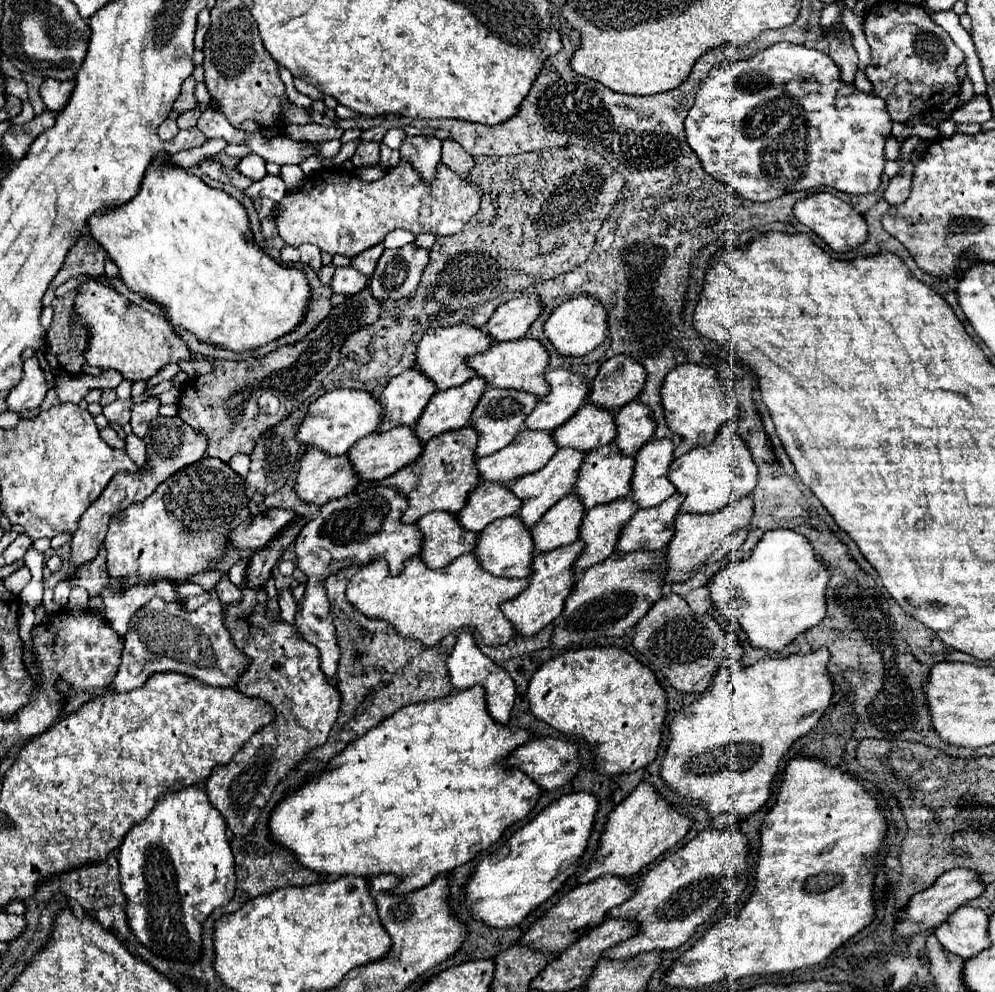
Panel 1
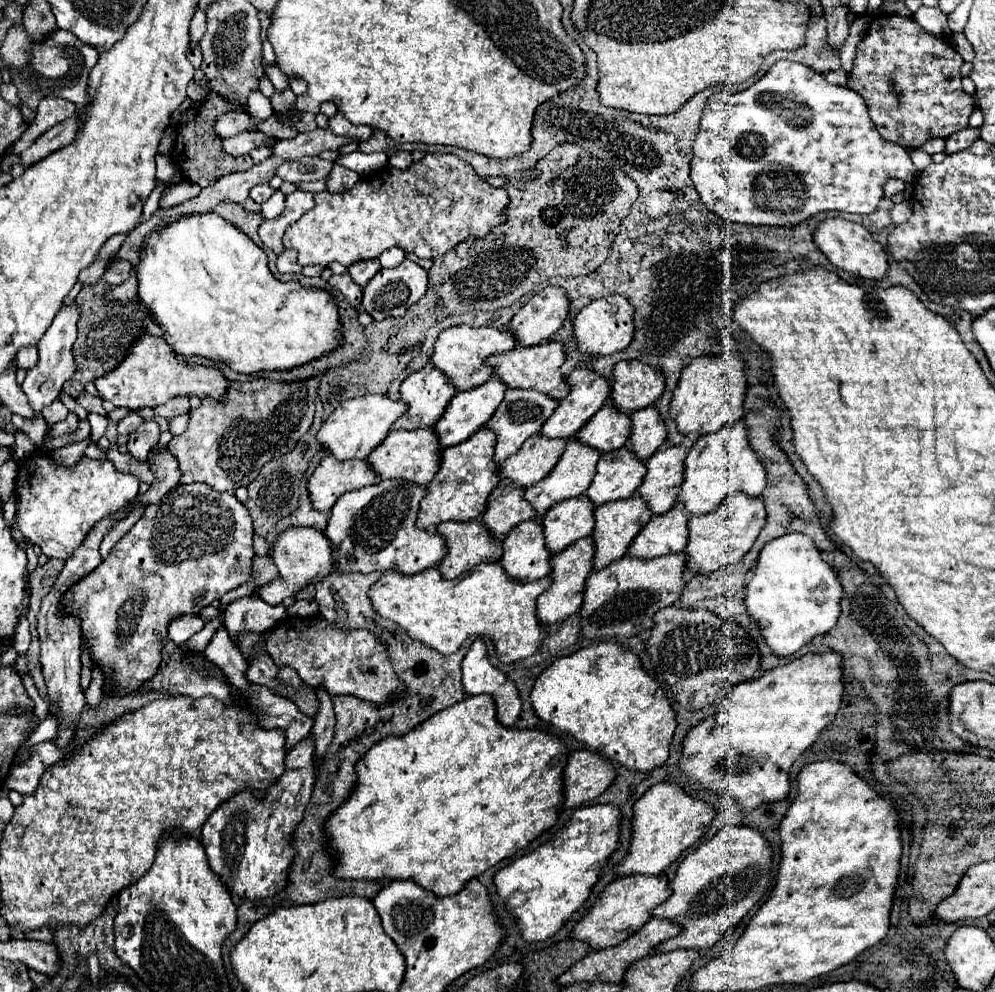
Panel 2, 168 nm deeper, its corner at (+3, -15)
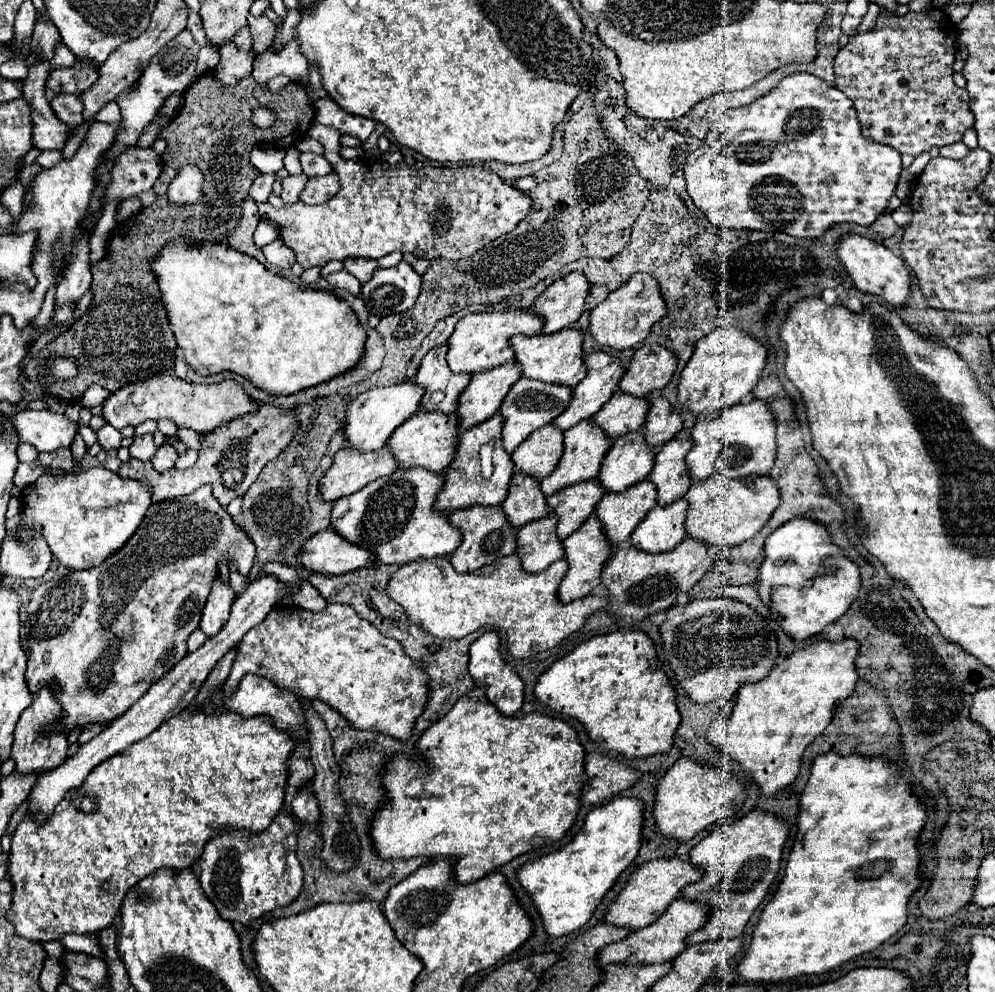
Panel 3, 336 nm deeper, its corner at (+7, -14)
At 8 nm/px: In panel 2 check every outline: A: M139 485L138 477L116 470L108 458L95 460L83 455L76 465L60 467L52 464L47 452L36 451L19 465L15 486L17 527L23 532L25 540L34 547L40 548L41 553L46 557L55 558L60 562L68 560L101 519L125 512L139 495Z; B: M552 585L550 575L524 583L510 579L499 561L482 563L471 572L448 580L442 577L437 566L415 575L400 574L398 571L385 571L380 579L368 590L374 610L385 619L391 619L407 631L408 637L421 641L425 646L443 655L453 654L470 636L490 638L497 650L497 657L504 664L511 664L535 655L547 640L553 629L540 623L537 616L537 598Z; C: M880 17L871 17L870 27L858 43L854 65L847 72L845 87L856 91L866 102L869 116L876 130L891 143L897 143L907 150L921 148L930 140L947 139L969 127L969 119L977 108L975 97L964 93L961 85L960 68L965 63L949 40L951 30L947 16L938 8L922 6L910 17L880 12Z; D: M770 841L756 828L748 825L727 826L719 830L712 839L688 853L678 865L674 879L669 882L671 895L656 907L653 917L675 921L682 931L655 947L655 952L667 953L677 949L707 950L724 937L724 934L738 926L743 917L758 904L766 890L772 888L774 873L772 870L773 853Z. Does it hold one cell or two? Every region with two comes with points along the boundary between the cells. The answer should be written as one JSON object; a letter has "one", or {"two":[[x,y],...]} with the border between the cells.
{"A":"one","B":"one","C":{"two":[[913,16],[931,34],[948,38]]},"D":"one"}

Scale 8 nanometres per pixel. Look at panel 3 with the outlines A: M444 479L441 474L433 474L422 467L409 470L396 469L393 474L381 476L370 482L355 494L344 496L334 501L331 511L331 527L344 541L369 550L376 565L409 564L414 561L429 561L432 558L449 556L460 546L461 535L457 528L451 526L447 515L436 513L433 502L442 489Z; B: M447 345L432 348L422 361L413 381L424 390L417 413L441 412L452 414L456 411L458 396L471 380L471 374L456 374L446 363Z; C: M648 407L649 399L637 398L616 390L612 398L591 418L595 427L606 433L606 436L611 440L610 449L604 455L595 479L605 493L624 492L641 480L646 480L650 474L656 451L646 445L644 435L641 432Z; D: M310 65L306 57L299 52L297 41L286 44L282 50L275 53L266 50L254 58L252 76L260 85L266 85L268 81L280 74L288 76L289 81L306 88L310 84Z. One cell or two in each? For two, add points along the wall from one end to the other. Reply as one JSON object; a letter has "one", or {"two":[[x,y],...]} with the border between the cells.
{"A":"one","B":"one","C":{"two":[[640,431],[625,433],[611,441]]},"D":"one"}

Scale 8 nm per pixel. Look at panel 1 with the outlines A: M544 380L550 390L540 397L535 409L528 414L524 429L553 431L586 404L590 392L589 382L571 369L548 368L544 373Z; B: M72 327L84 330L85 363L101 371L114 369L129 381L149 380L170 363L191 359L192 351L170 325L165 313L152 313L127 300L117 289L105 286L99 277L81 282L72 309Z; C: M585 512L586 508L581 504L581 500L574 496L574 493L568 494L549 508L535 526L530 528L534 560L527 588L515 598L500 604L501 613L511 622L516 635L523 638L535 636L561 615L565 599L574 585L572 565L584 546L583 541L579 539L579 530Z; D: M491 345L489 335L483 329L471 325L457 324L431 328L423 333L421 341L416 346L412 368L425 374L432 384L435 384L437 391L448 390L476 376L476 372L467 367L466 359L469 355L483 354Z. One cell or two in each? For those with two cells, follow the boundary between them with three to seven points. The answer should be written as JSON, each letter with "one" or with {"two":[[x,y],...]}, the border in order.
{"A":"one","B":"one","C":{"two":[[578,539],[566,545],[534,555]]},"D":"one"}

